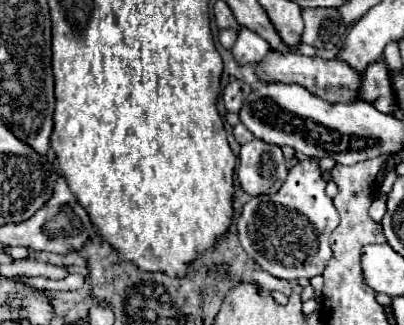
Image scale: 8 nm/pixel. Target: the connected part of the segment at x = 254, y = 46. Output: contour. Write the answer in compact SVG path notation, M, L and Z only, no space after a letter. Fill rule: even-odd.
M249 28L239 30L239 38L237 38L235 46L231 48L231 52L239 64L257 64L269 50L271 50L269 42L263 40L259 34L255 34Z

